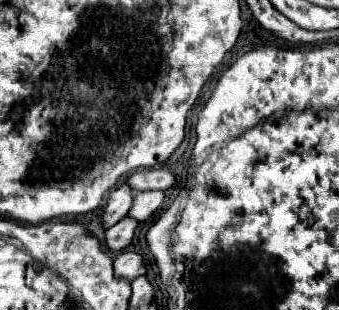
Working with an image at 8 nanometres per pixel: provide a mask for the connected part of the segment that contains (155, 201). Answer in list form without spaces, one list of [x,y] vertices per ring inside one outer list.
[[[157,190],[157,192],[137,192],[135,194],[135,202],[133,202],[129,214],[135,220],[143,222],[143,220],[151,218],[155,214],[155,210],[161,208],[163,200],[165,200],[165,194],[161,190]]]

